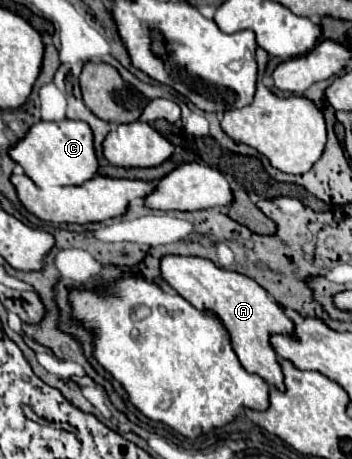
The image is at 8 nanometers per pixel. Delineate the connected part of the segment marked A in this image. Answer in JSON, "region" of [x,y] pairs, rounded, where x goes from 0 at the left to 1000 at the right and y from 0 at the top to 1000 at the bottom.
{"region":[[[477,553],[455,566],[455,601],[472,619],[483,619],[517,649],[528,649],[563,675],[602,675],[648,715],[659,736],[659,758],[682,784],[682,793],[733,819],[744,819],[761,837],[807,850],[807,815],[790,793],[790,776],[767,754],[767,728],[813,728],[824,732],[835,719],[830,697],[807,684],[795,662],[716,606],[614,580],[591,562],[568,558],[500,558]]]}

